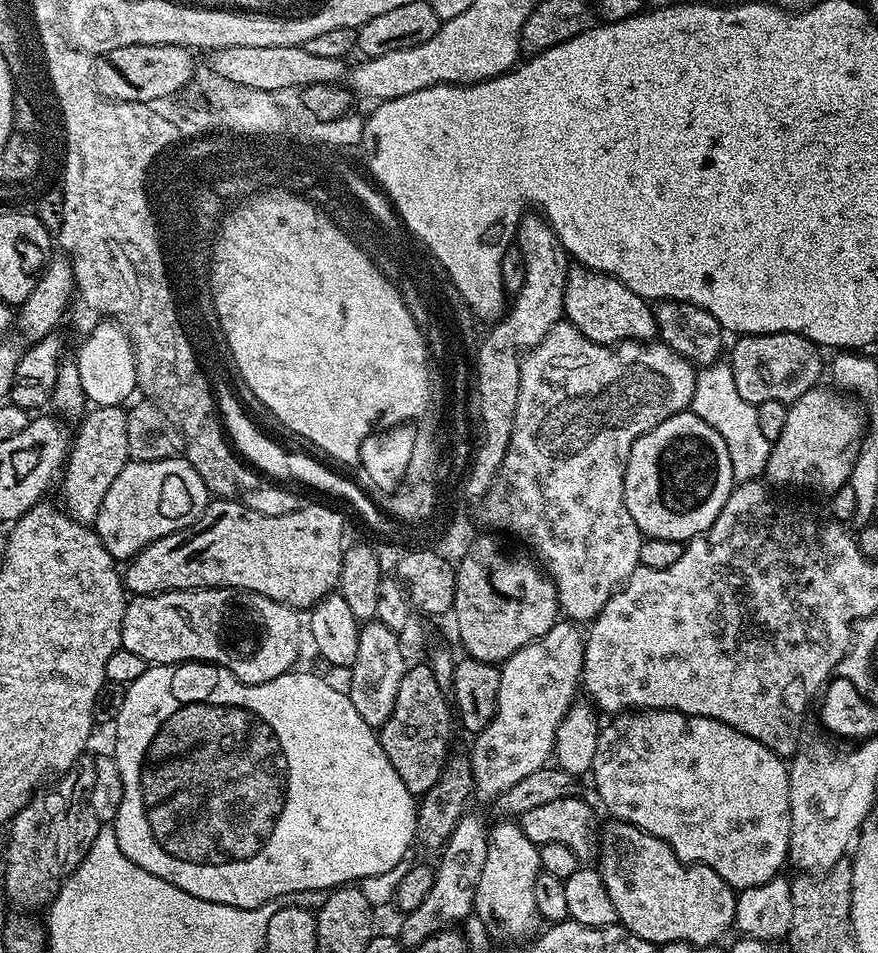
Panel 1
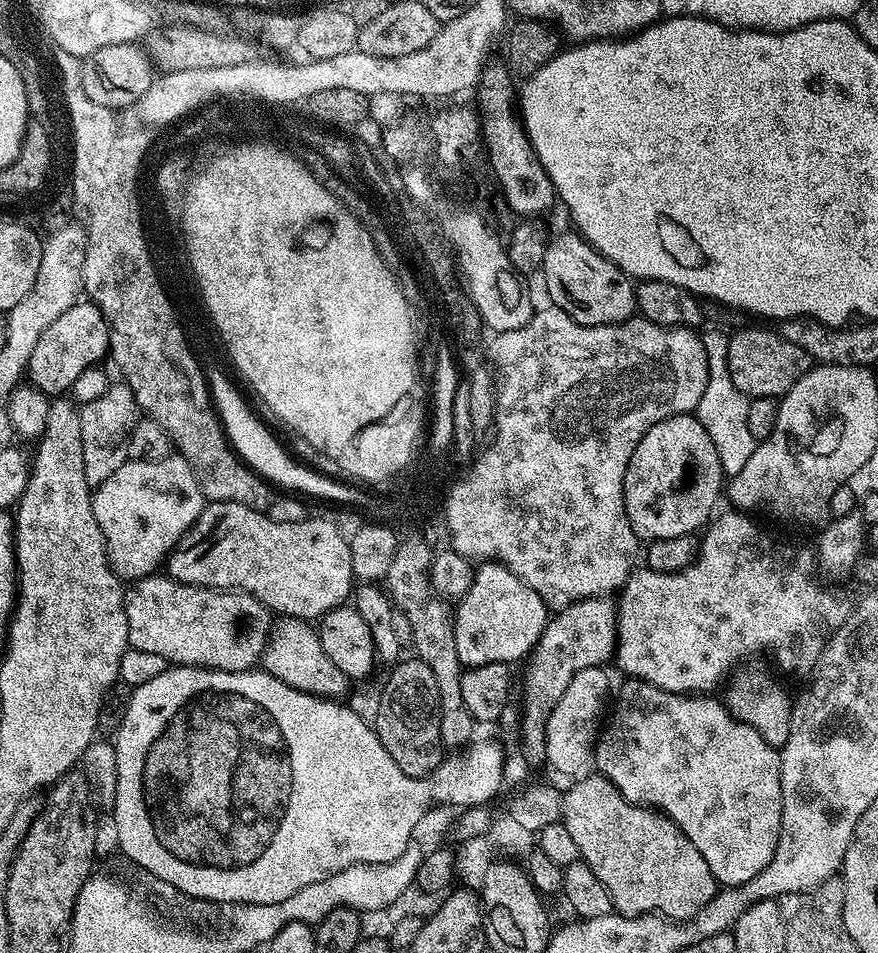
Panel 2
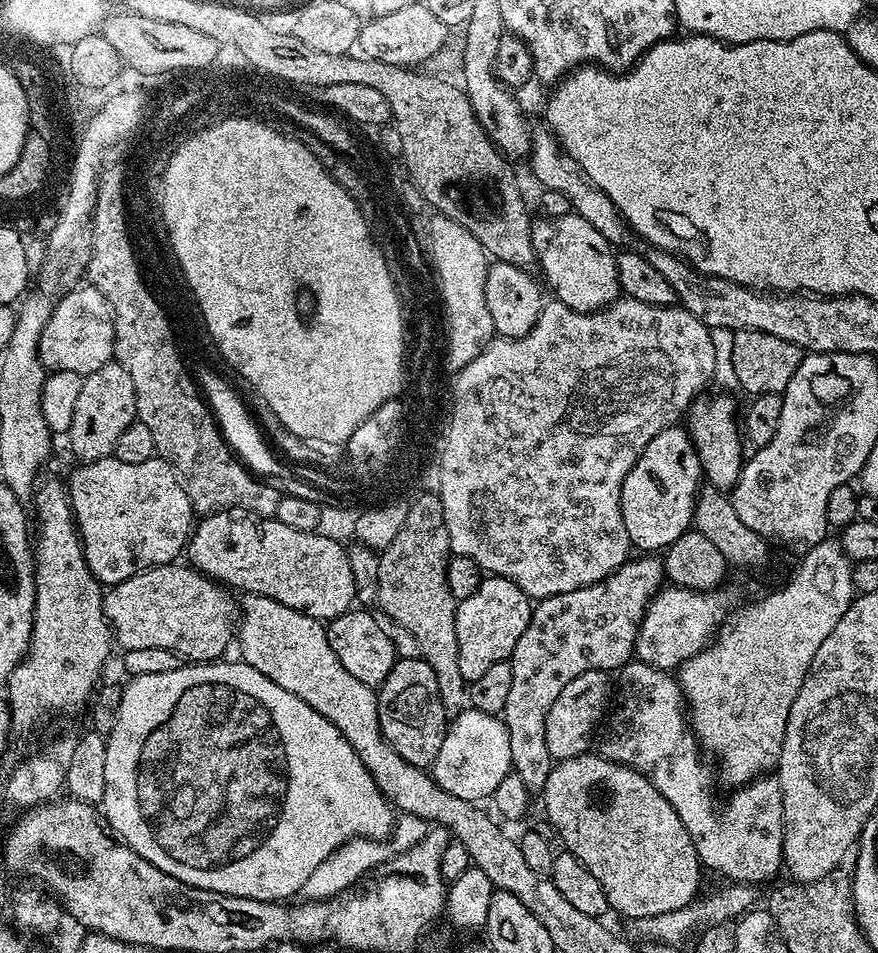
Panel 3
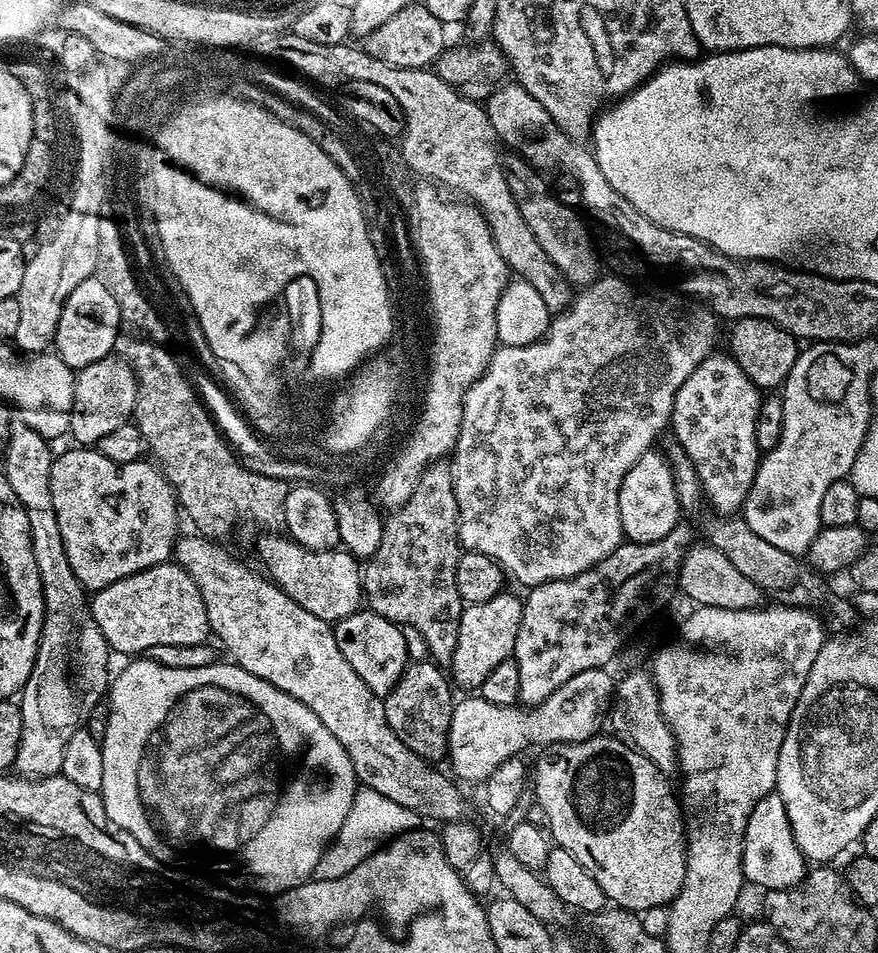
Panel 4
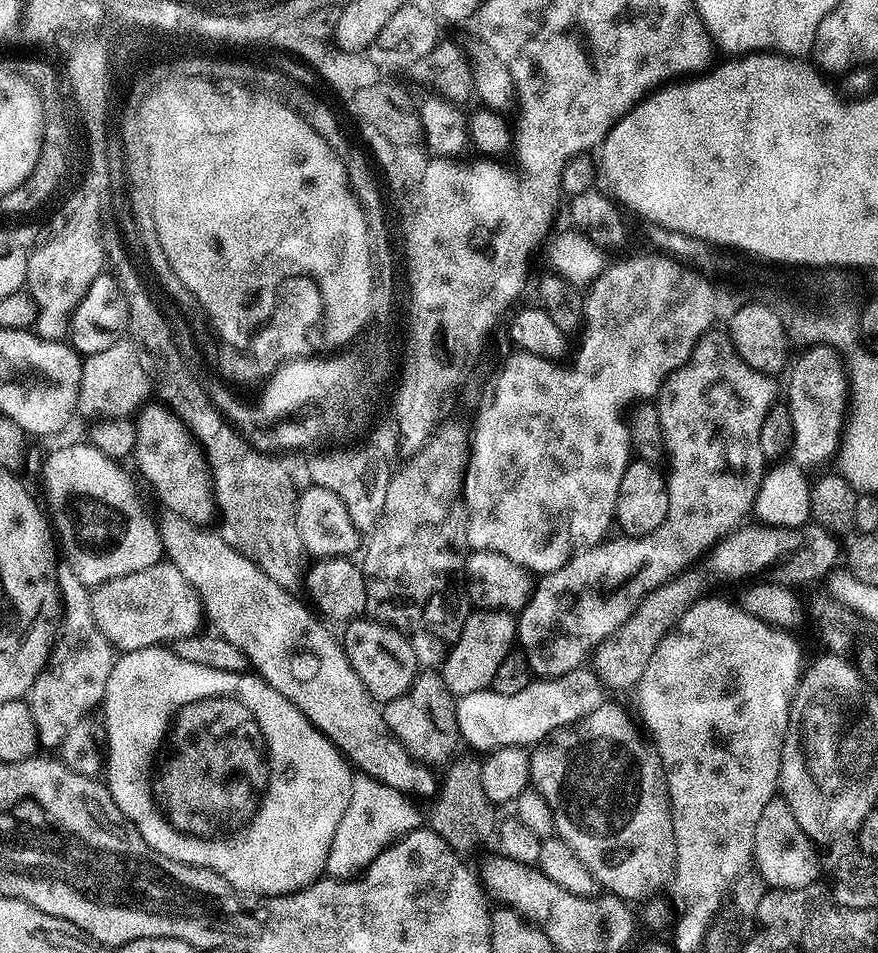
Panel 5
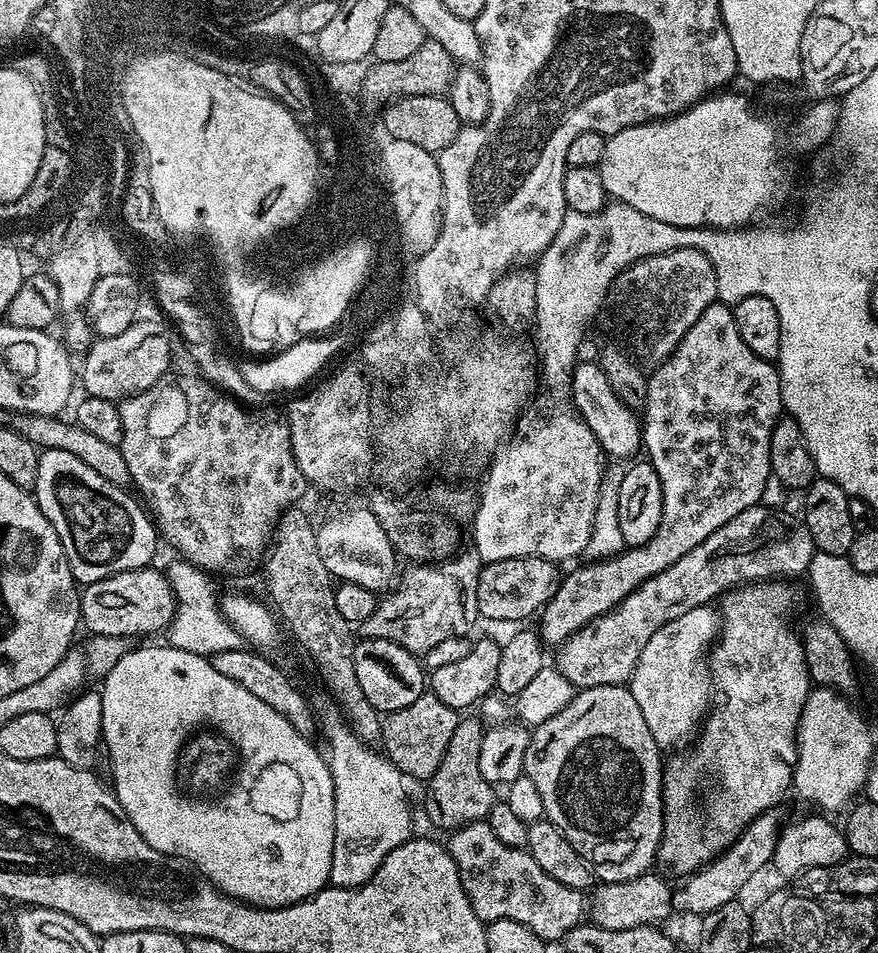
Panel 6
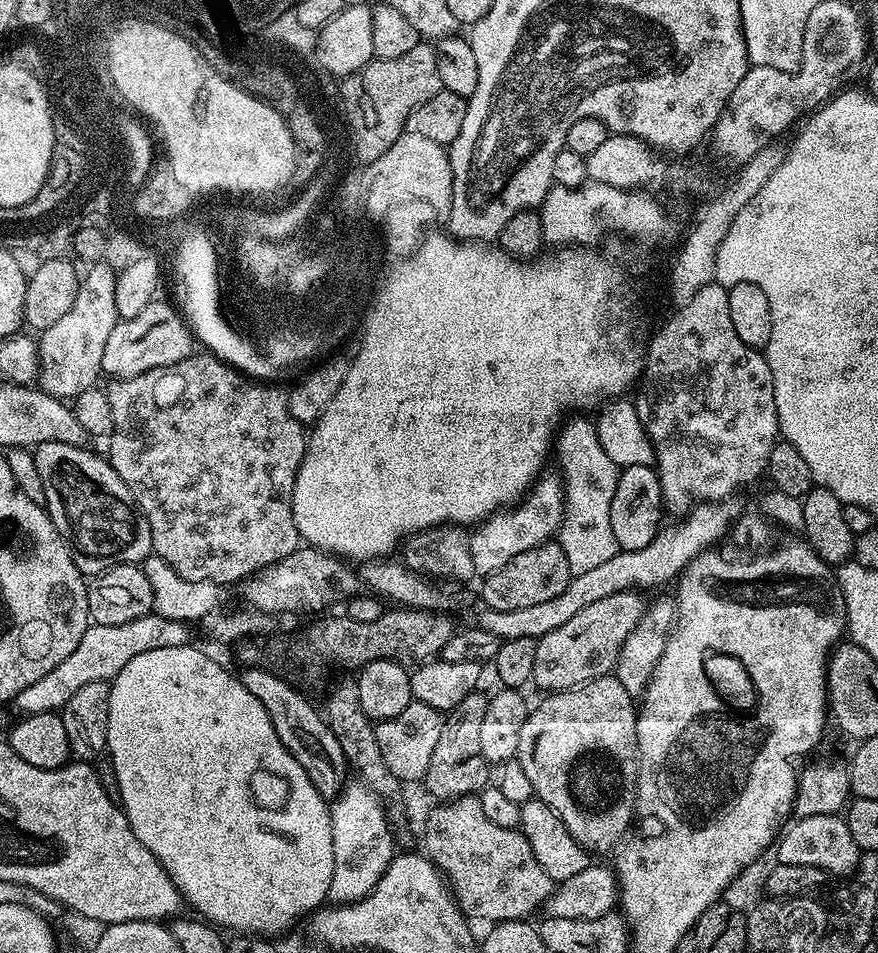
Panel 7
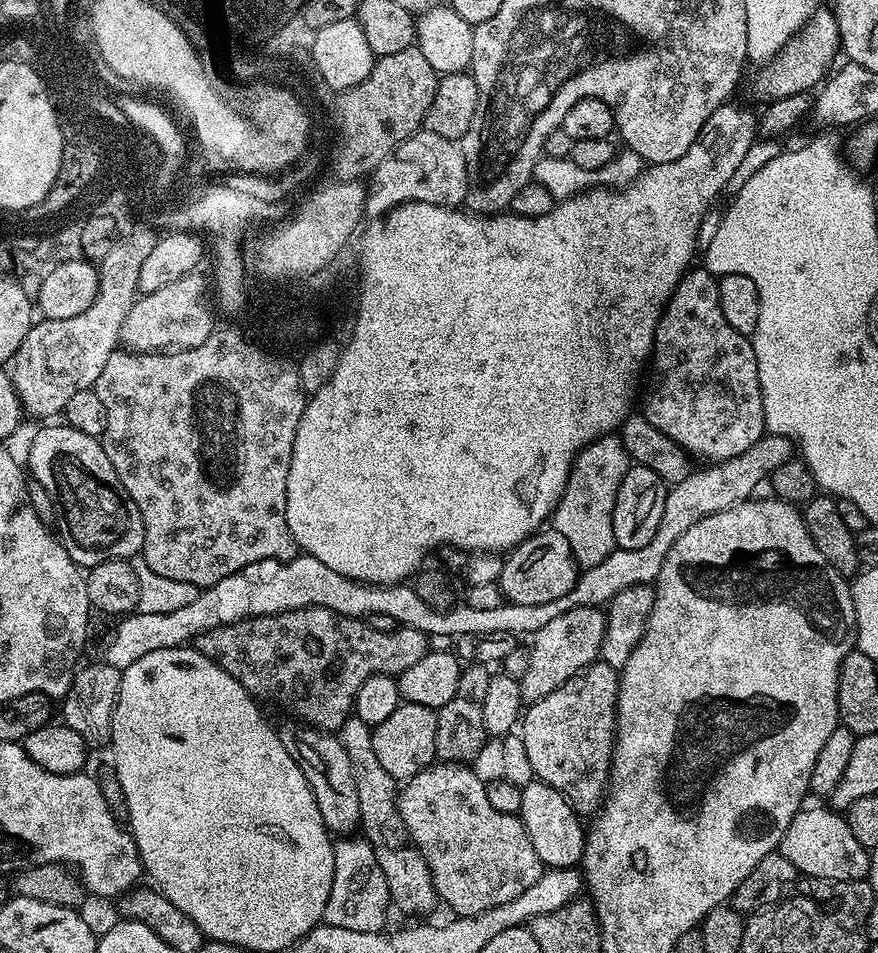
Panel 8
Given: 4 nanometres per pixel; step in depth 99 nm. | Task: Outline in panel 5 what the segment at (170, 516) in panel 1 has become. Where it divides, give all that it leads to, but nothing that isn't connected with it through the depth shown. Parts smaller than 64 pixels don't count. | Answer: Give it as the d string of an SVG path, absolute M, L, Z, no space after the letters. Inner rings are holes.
M81 442L81 444L68 444L65 448L56 448L44 460L44 496L48 499L48 508L46 504L46 512L50 517L51 527L54 529L55 539L58 541L58 548L64 551L66 559L66 567L74 570L74 574L78 574L78 582L89 586L105 584L107 580L118 578L122 574L134 574L134 570L146 570L146 566L154 566L161 563L162 549L160 547L160 535L156 529L155 519L146 509L140 505L140 500L136 497L136 490L132 486L131 480L127 474L123 472L121 465L115 460L106 458L106 454L102 454L102 450L98 450L93 444Z

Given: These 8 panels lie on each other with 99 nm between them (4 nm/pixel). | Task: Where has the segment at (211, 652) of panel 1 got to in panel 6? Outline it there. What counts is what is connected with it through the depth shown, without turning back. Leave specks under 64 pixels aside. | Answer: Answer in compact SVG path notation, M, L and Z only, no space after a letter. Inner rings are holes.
M156 566L126 570L113 576L102 578L93 584L83 585L80 593L80 618L83 627L89 628L92 636L152 636L155 632L163 633L176 618L176 598L167 575Z

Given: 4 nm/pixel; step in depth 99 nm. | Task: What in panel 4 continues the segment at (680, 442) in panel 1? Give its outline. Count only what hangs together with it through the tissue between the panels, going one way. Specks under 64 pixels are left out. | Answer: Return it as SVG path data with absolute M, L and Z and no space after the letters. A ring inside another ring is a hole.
M650 450L630 466L626 478L622 478L622 490L618 490L618 514L622 514L622 530L625 537L634 544L649 544L658 542L658 538L666 538L670 530L674 530L682 520L682 509L678 502L678 493L675 489L674 475L668 464L668 457L663 451Z

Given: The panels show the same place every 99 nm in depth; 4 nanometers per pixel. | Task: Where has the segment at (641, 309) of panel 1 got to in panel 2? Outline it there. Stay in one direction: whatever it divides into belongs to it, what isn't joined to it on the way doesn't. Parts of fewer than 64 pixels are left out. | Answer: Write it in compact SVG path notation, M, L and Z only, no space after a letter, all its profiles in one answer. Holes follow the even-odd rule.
M571 234L572 236L560 236L549 239L548 249L544 255L544 266L542 277L544 284L548 287L548 296L553 305L562 309L574 322L582 326L606 326L607 324L621 324L623 320L631 320L637 315L636 306L636 284L628 273L623 272L610 258L606 258L590 242L586 242L583 236Z

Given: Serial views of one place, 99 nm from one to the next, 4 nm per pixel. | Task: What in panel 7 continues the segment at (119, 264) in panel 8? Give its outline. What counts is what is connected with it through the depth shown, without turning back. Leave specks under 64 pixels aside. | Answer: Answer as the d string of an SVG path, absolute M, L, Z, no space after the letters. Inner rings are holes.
M94 268L81 279L74 306L54 322L54 326L39 333L38 384L52 396L74 398L82 390L93 387L101 379L102 350L106 338L118 323L114 306L117 273L106 268Z

